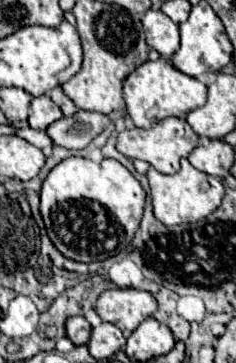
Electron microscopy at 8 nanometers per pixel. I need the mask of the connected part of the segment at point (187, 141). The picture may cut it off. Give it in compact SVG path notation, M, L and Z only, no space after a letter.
M170 117L154 125L152 129L126 129L118 135L116 149L126 155L128 159L142 159L148 161L156 171L172 175L180 171L180 159L188 157L200 143L200 137L192 131L192 127L178 117Z

